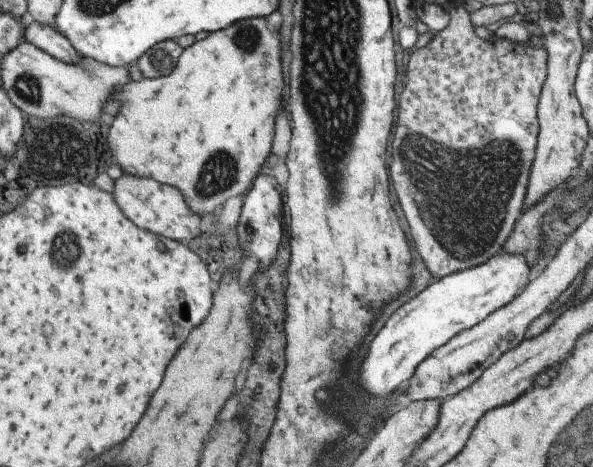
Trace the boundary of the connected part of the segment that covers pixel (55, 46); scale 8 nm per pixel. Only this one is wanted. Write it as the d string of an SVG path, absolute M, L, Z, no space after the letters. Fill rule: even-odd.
M27 17L23 23L26 25L23 29L23 42L26 41L67 65L79 65L80 56L62 33L57 33L53 27L41 25Z

